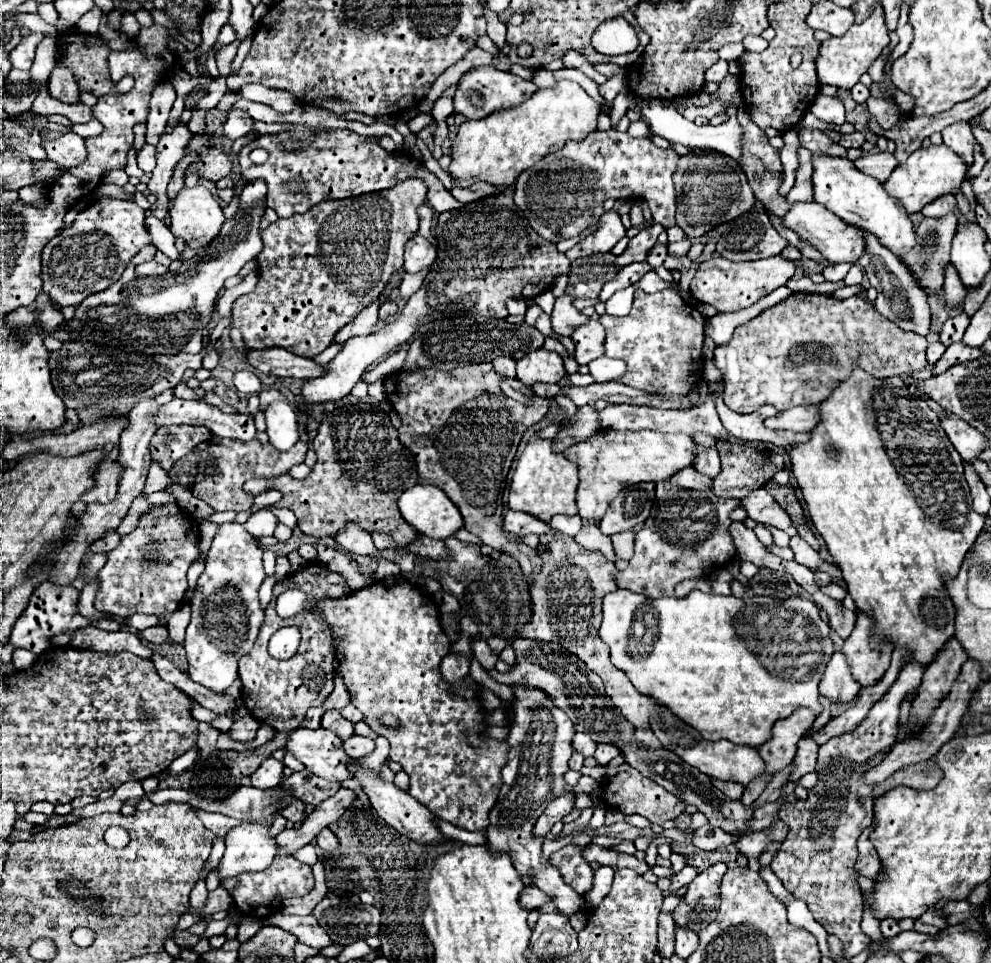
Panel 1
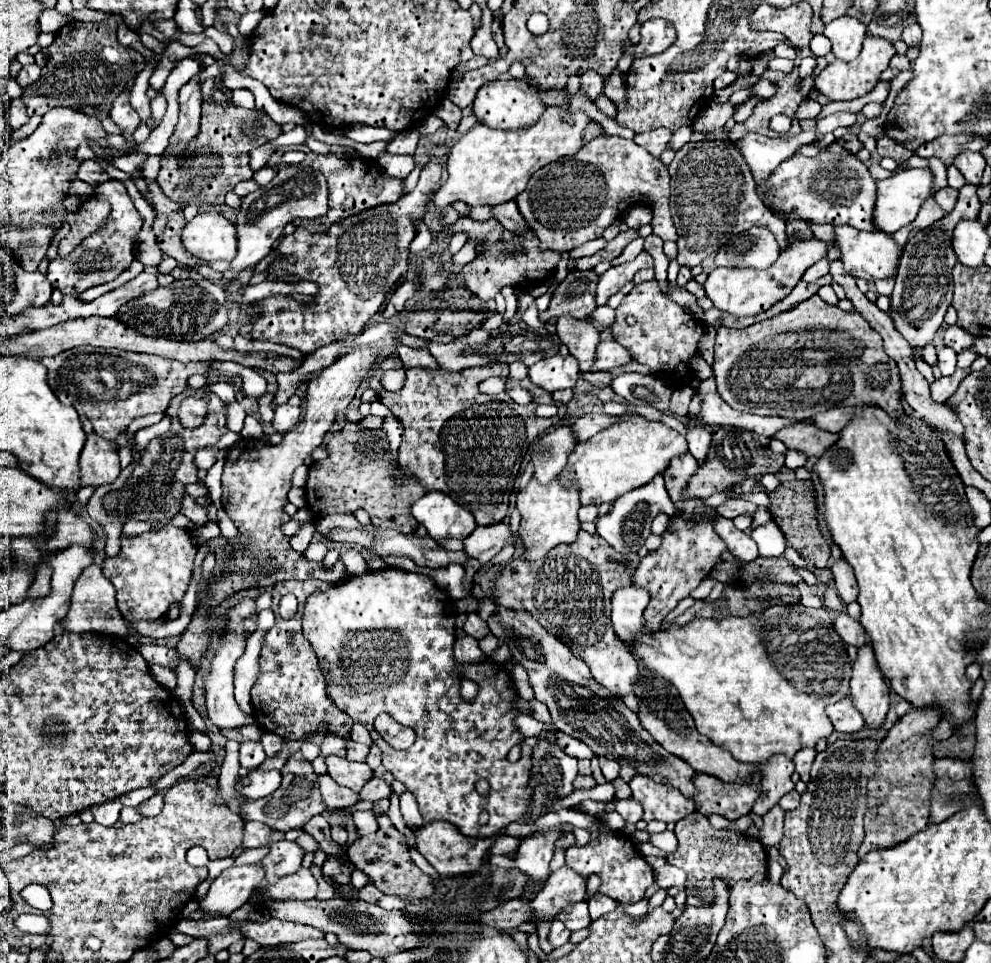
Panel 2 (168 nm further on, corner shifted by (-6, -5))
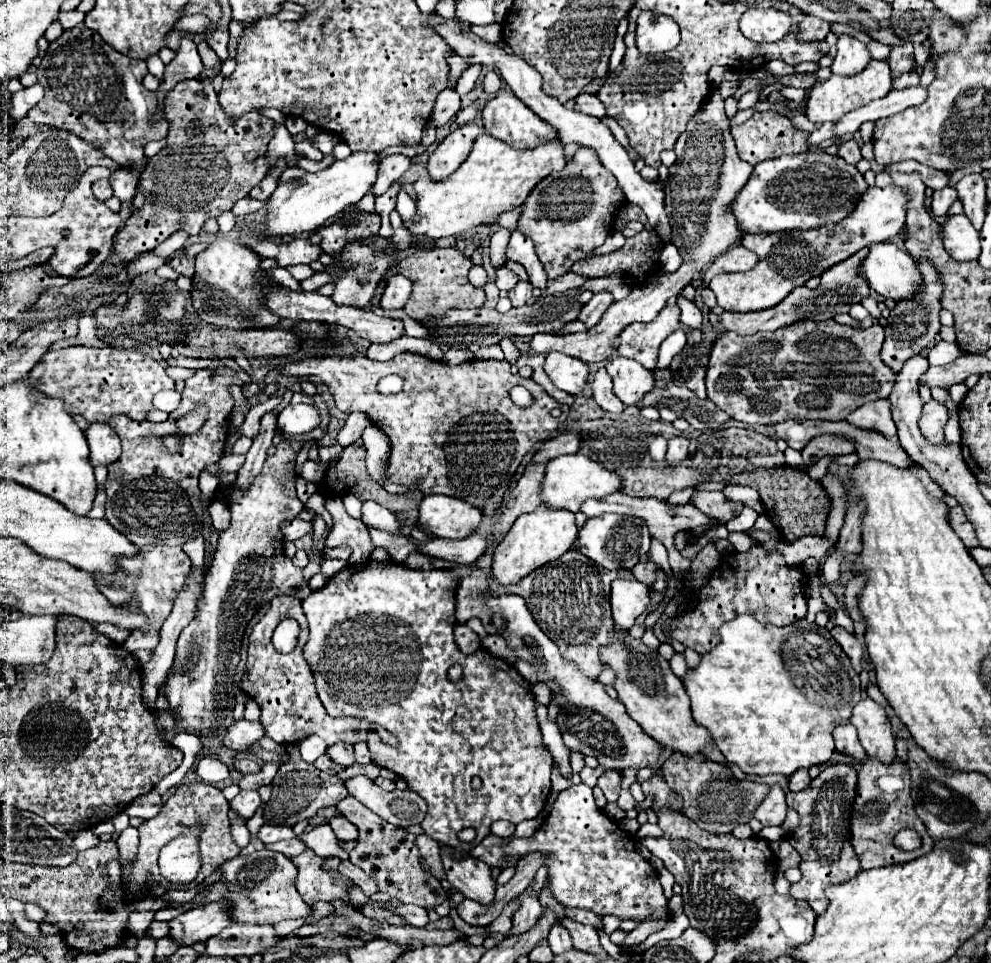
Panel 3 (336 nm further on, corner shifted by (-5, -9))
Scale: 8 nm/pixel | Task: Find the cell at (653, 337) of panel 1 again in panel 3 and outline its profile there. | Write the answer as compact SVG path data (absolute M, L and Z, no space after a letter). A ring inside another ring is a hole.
M678 305L664 307L654 321L630 323L630 327L622 329L622 333L618 335L618 355L636 359L646 369L654 369L658 363L660 343L676 329L690 333L690 329L680 321Z

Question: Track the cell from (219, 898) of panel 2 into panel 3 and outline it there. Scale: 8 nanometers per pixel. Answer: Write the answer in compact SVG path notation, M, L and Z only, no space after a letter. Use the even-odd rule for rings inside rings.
M220 899L214 903L206 903L202 907L194 907L176 919L170 921L170 937L174 937L180 945L192 945L198 941L206 941L212 935L218 935L224 927L232 925L230 919L230 899Z

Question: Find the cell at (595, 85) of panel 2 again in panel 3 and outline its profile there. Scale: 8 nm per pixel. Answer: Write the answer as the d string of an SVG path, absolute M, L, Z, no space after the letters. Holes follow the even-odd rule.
M582 93L582 95L576 97L574 109L582 111L582 113L588 113L588 115L594 115L598 119L602 119L606 115L606 109L602 107L602 101L596 95L588 95L588 93Z

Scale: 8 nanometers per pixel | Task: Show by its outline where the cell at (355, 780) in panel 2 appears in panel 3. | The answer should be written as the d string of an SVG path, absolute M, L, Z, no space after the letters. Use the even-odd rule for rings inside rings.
M364 775L350 777L344 783L352 797L356 797L360 803L396 827L422 823L426 815L426 801L410 789L396 789L392 793L386 793Z

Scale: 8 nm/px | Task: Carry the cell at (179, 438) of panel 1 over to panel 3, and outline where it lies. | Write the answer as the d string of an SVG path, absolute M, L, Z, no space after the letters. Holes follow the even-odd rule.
M208 369L196 371L194 377L190 377L186 381L186 387L182 391L180 409L190 409L190 407L194 407L194 403L202 401L208 405L208 411L210 411L208 421L204 423L206 429L202 429L200 433L194 433L194 435L182 435L182 437L178 437L178 435L170 435L170 437L146 435L146 427L162 427L162 423L150 423L150 421L136 423L124 415L110 419L110 427L118 433L118 437L122 441L122 455L120 455L118 463L114 463L108 469L110 473L106 479L106 493L108 493L106 517L108 517L108 523L116 531L126 535L134 545L138 545L138 547L144 547L144 545L184 545L188 539L202 533L204 519L200 515L198 475L202 473L202 469L208 463L220 461L220 457L224 455L224 443L230 433L230 413L234 407L232 395L228 393L228 385L232 385L230 375L226 375L222 371L208 371Z

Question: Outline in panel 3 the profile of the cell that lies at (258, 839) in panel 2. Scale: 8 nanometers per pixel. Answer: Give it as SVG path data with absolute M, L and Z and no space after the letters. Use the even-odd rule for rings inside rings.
M262 825L256 837L264 843L264 847L268 847L268 845L280 841L280 839L294 837L294 831L288 829L288 827L282 827L282 825Z

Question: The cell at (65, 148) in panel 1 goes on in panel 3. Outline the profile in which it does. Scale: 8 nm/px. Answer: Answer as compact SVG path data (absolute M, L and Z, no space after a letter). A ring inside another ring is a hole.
M100 179L92 185L92 191L96 195L96 199L100 201L106 201L108 197L112 197L112 187L110 187L110 181L108 179Z

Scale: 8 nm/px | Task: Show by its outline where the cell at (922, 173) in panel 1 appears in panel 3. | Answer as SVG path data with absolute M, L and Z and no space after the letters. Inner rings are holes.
M888 185L884 189L880 187L868 187L862 195L862 201L858 207L842 221L842 223L826 223L824 227L808 229L808 231L786 231L786 233L760 233L752 235L746 233L742 241L752 241L752 251L762 253L758 265L748 273L724 273L710 281L710 289L716 295L718 305L724 311L736 311L736 313L750 313L760 309L770 309L778 305L788 293L804 285L810 277L822 275L828 267L848 259L856 251L864 249L870 243L878 241L890 241L904 229L906 219L906 205L908 195L898 185ZM756 241L764 241L762 247L756 245ZM796 275L796 277L790 277Z

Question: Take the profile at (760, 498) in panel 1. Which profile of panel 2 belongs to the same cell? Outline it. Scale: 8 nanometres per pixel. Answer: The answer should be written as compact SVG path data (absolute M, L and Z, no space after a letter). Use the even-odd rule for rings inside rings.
M741 497L727 499L725 503L721 503L721 505L717 507L717 513L723 515L723 517L729 517L729 519L733 519L733 517L737 517L737 515L743 515L743 513L755 515L755 511L757 511L757 505L751 503L751 501L741 499Z

